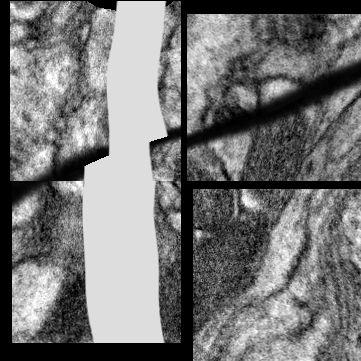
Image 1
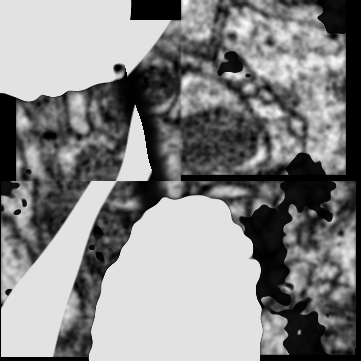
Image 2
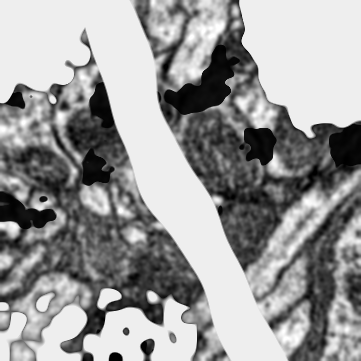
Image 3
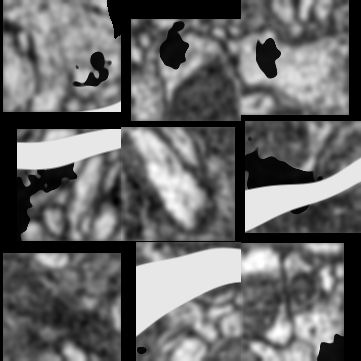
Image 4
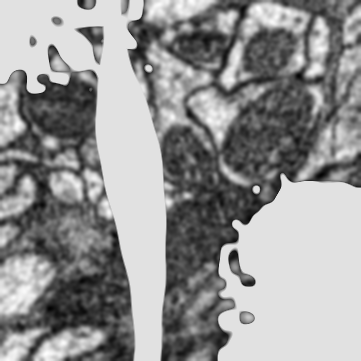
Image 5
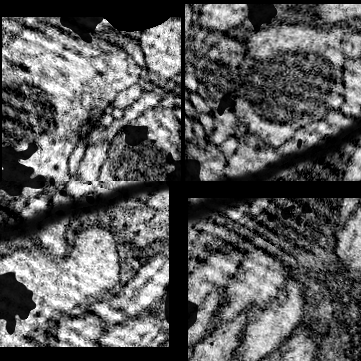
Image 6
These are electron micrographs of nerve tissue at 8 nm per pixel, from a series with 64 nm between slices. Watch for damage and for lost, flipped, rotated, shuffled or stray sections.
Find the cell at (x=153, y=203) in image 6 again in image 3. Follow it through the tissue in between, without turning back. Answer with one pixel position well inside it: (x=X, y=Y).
(x=130, y=235)

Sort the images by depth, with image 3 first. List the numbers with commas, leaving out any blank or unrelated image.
3, 1, 5, 4, 2, 6

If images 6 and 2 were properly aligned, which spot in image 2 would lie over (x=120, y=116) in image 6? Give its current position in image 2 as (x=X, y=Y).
(x=245, y=87)

